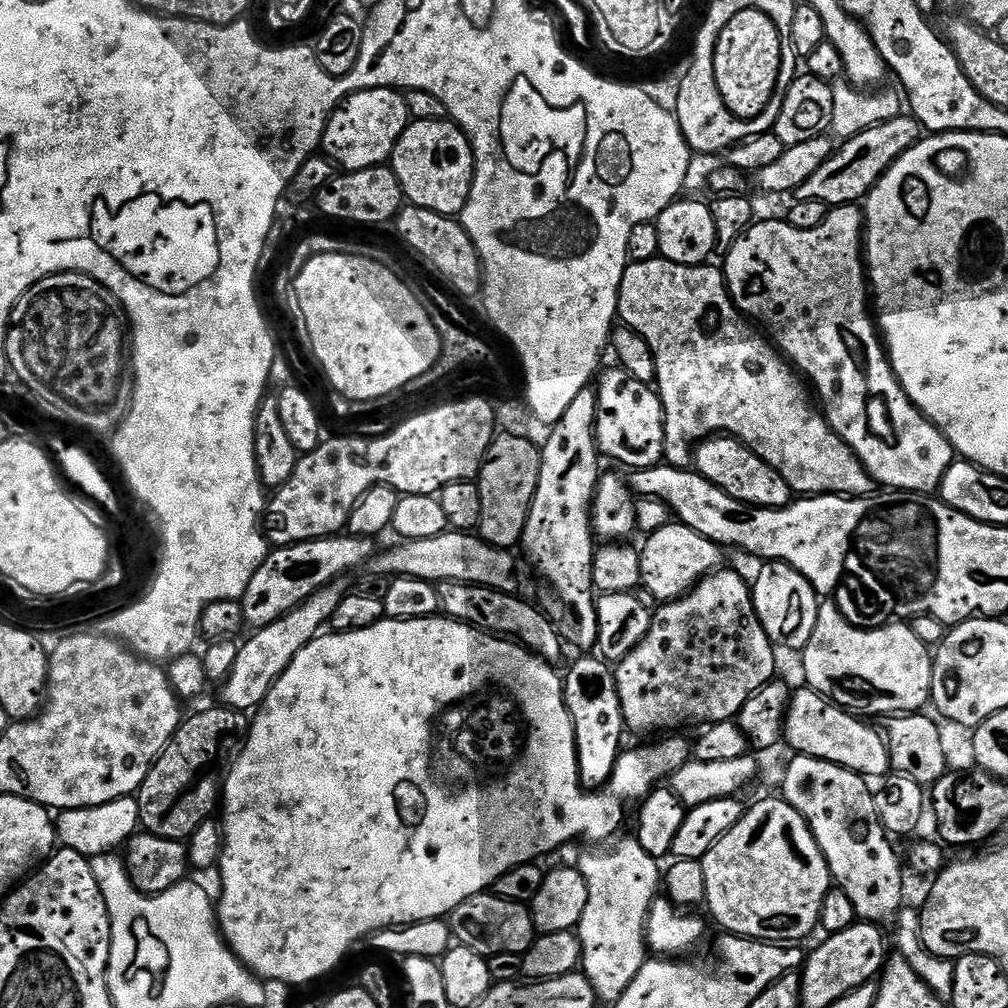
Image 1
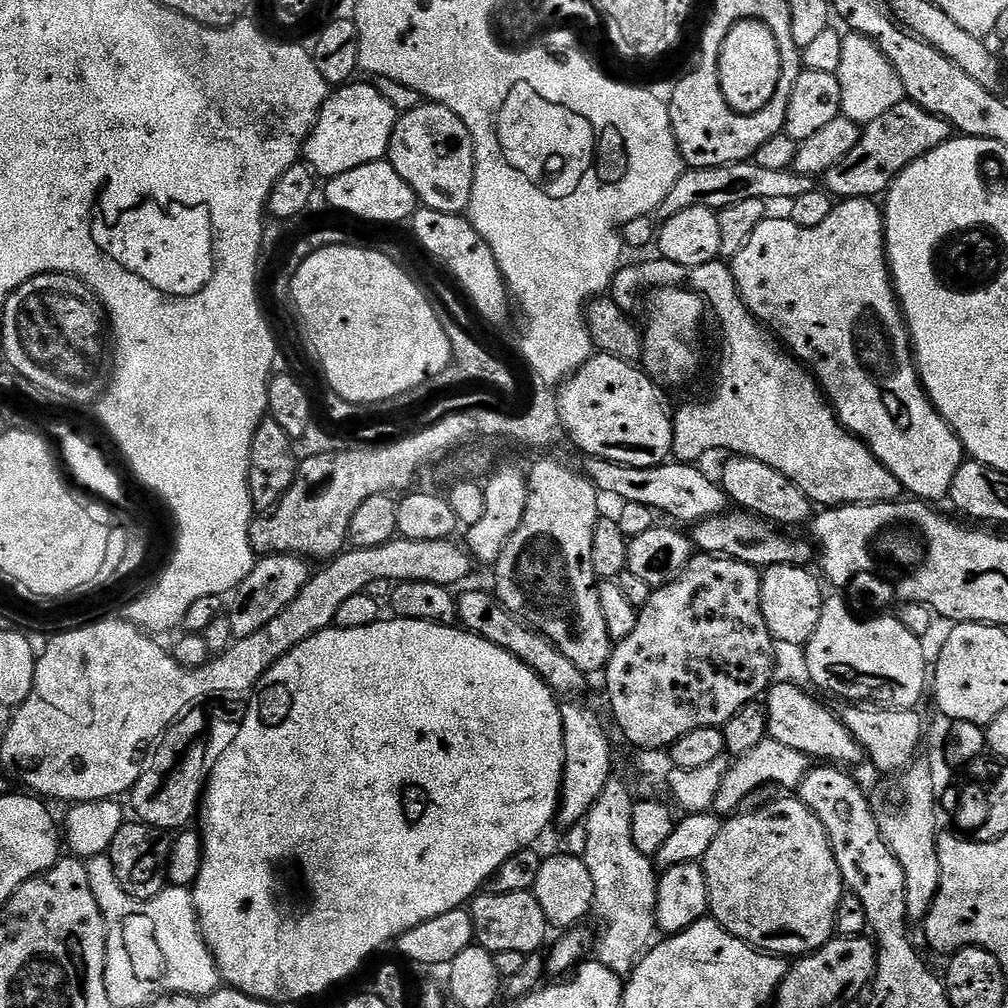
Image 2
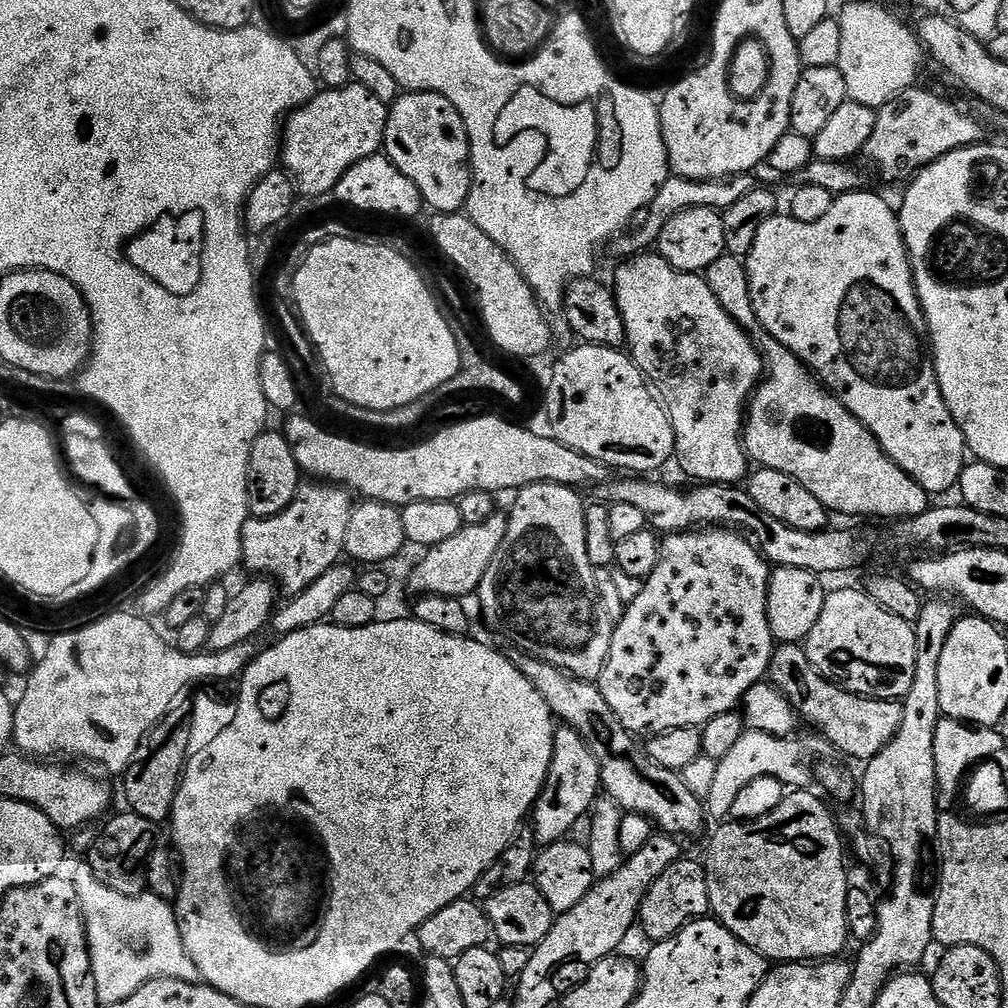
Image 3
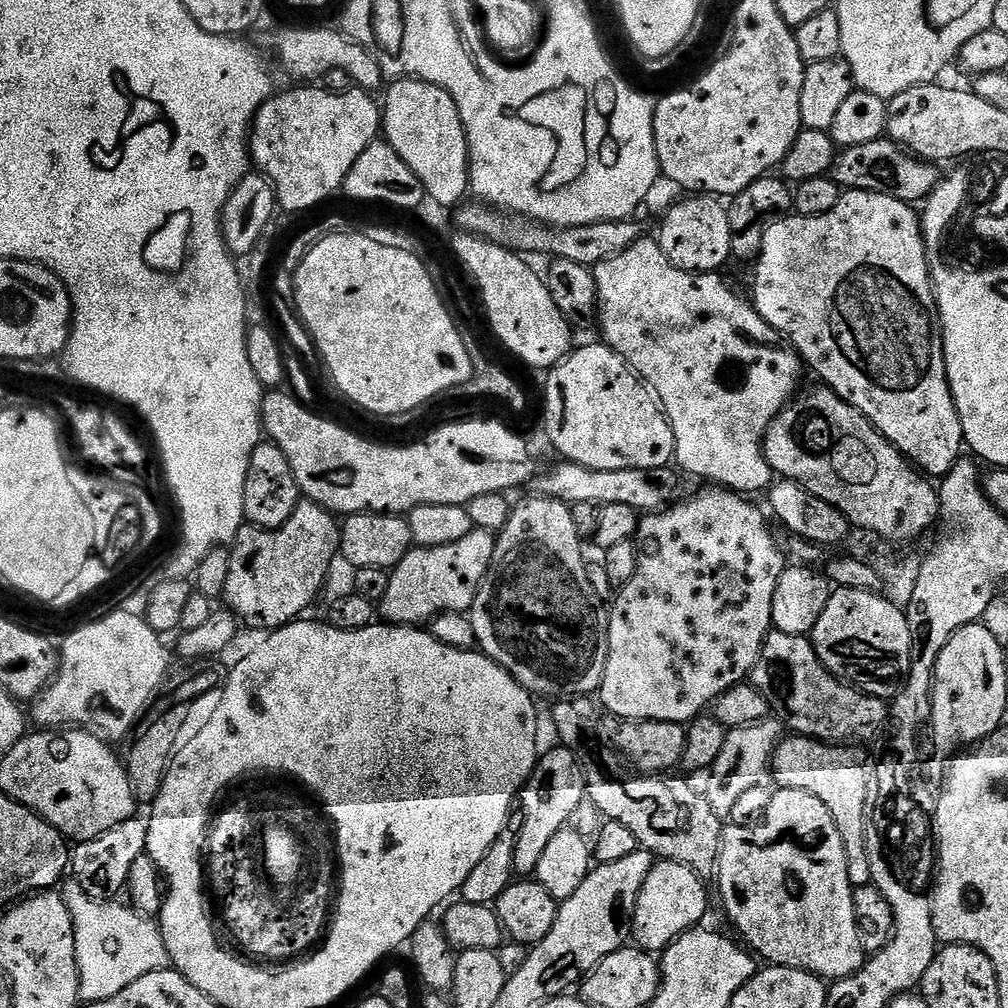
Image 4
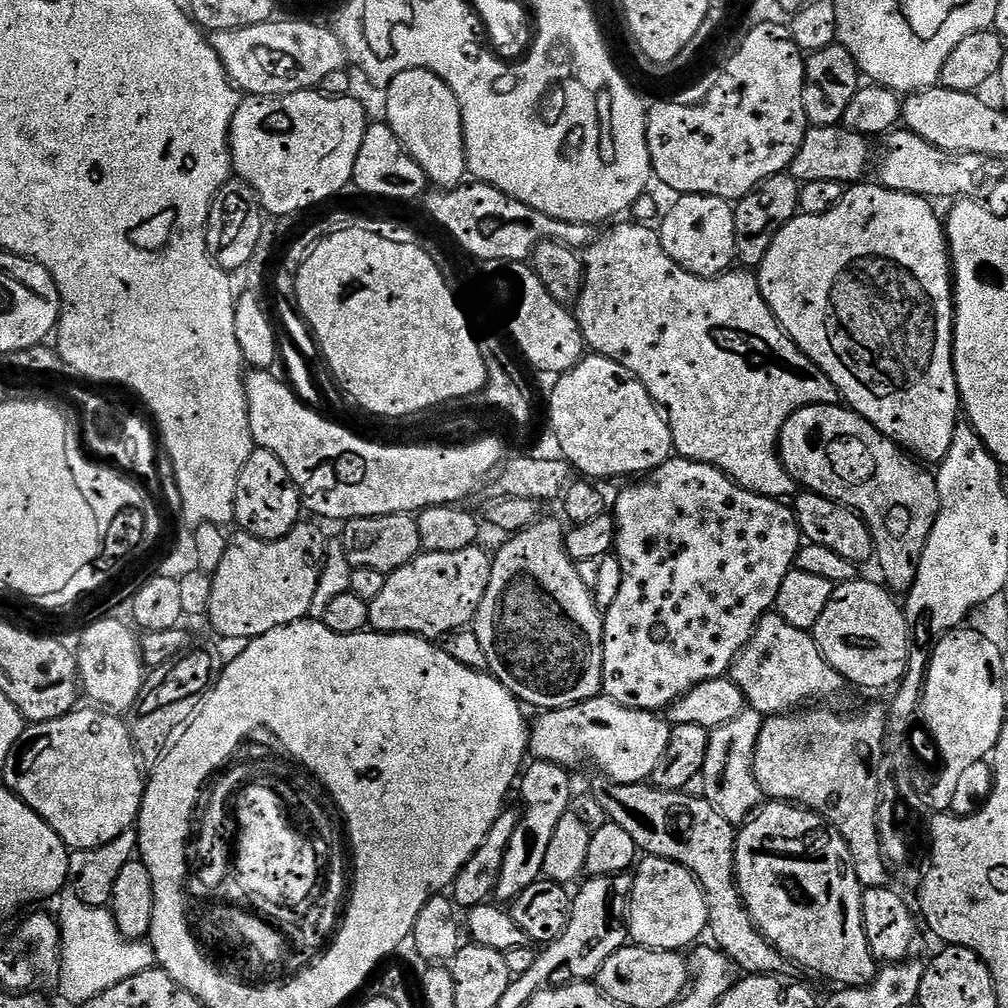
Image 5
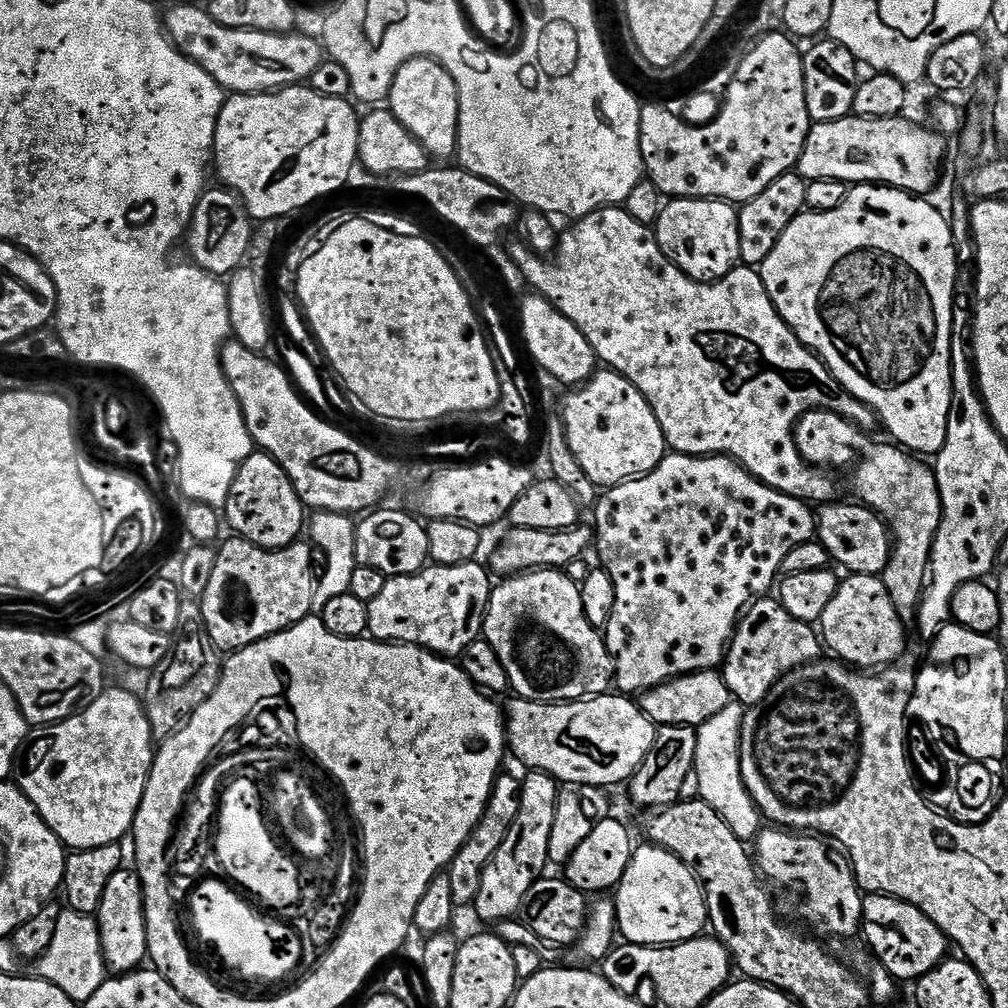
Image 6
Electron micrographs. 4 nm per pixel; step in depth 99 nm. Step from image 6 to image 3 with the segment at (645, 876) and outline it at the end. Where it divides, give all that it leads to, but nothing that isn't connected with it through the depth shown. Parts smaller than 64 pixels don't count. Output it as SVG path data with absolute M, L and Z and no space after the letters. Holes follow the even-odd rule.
M681 858L678 862L674 862L674 866L670 866L670 870L666 870L662 874L662 878L658 878L645 892L644 901L640 903L638 924L639 927L644 927L645 934L650 938L649 941L669 940L670 937L681 932L692 921L707 917L709 912L706 874L704 873L703 863L699 859Z

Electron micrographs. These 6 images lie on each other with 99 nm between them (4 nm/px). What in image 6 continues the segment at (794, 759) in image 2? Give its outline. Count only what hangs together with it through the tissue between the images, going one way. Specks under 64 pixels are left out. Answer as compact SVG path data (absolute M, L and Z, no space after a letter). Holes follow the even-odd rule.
M727 704L714 718L696 728L696 771L701 787L699 799L708 805L734 830L739 840L755 841L762 831L762 817L744 785L740 769L740 731L744 725L745 705Z

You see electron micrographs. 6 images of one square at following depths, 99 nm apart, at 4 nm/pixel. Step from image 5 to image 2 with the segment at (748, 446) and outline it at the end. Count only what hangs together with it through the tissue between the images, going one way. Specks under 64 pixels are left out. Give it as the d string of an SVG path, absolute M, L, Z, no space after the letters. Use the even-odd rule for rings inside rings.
M684 286L657 287L647 296L648 325L642 328L642 367L657 385L665 389L684 388L699 374L704 364L704 344L700 341L704 312L706 316L704 299Z

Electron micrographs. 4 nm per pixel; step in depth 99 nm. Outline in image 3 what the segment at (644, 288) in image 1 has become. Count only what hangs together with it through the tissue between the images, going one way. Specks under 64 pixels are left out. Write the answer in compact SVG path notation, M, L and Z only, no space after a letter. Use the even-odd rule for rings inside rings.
M723 255L718 258L718 262L714 262L706 270L706 279L710 290L714 290L714 294L718 298L718 302L722 302L722 310L726 310L726 314L730 314L730 318L734 318L744 327L745 332L751 336L752 341L756 343L756 347L760 349L761 356L769 365L776 364L776 369L767 373L766 379L757 387L751 401L750 407L746 412L746 423L742 433L744 437L744 451L748 454L748 459L753 465L769 468L770 470L782 470L782 474L790 474L790 478L794 478L794 482L802 482L802 486L806 486L806 490L810 490L810 494L814 494L814 498L818 498L818 502L822 502L822 506L828 508L829 513L836 514L841 512L844 516L896 516L892 518L911 518L922 514L930 506L930 493L922 486L918 486L918 482L914 482L914 478L910 478L910 474L906 474L906 470L902 470L893 460L880 449L880 444L874 438L874 434L870 434L870 430L858 418L854 418L854 414L850 414L850 410L846 410L846 406L836 396L833 396L823 383L814 375L811 368L807 364L800 361L792 351L786 346L782 346L782 342L778 342L764 329L762 322L758 322L758 318L754 314L754 298L750 294L750 278L748 277L748 265L741 257Z

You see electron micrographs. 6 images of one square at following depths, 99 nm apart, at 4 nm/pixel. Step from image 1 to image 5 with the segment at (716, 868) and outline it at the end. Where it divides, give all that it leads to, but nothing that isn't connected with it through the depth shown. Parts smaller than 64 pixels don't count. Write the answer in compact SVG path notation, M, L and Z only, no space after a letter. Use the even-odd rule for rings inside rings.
M768 802L763 805L739 829L736 837L736 887L740 890L740 897L744 899L752 921L758 926L758 930L771 944L776 947L787 961L801 964L810 972L821 972L828 980L833 980L836 986L846 988L861 988L870 982L874 982L878 971L878 961L873 956L866 930L864 929L864 919L862 918L862 898L864 888L860 883L856 867L852 861L852 852L848 849L848 844L844 841L844 836L837 828L833 828L827 823L823 816L818 812L811 812L808 808L801 808L799 804L789 804L787 802Z

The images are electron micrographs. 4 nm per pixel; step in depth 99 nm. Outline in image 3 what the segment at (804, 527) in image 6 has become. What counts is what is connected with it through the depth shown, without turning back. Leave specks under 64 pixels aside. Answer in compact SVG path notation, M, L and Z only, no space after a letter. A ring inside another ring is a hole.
M705 526L699 530L690 532L674 532L663 537L660 545L660 557L658 566L639 585L640 593L627 601L622 618L615 621L612 629L612 641L610 642L610 654L606 658L606 666L599 678L599 686L602 690L602 698L614 710L614 718L622 722L622 726L633 737L651 738L660 736L663 732L669 732L675 728L699 728L710 723L727 712L737 711L741 707L744 695L750 690L750 686L761 683L767 677L768 667L772 661L774 641L770 622L768 621L768 577L770 565L758 549L739 532L733 532L731 528L718 528Z

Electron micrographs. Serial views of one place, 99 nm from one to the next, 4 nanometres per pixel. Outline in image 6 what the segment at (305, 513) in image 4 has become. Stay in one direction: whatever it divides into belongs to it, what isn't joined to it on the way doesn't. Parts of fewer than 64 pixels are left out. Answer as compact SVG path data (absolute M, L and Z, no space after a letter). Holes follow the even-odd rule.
M233 535L231 539L219 545L206 594L198 600L204 629L214 646L224 654L257 644L259 640L305 620L312 612L314 587L314 548L311 543L297 542L285 548L259 548L238 535Z

